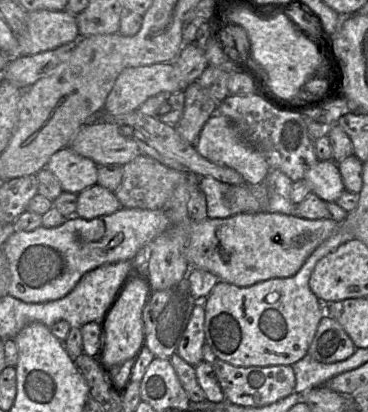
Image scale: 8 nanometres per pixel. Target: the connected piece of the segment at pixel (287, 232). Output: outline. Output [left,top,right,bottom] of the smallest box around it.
[185,212,338,287]

